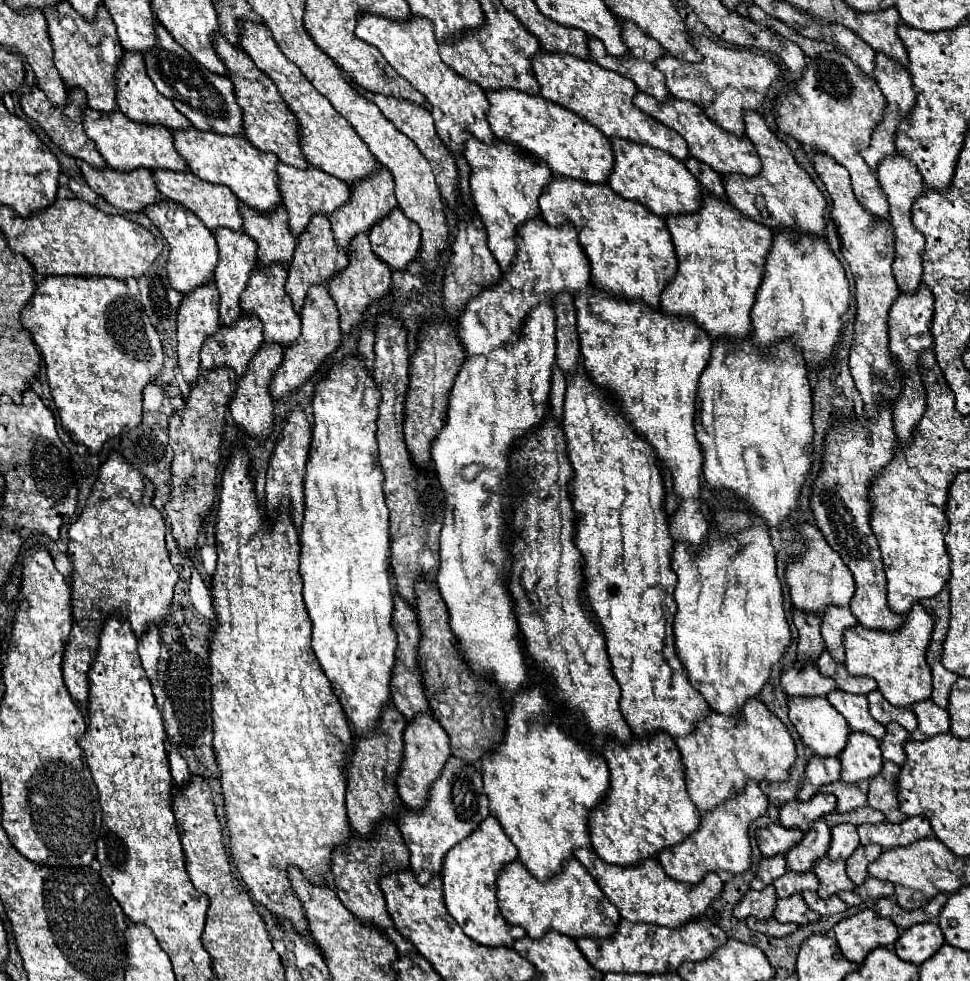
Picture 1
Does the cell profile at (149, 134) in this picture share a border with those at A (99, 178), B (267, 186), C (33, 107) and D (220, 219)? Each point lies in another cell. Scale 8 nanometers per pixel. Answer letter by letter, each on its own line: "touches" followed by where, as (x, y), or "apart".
A: touches (129, 170)
B: touches (177, 150)
C: touches (91, 139)
D: touches (169, 169)

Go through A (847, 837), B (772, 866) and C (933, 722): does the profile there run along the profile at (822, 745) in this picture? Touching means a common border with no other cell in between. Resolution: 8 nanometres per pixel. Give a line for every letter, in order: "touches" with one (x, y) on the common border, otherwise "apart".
A: apart
B: apart
C: apart

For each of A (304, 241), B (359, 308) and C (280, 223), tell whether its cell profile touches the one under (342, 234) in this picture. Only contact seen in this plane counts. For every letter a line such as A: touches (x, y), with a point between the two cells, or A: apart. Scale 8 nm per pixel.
A: touches (334, 237)
B: touches (353, 237)
C: apart

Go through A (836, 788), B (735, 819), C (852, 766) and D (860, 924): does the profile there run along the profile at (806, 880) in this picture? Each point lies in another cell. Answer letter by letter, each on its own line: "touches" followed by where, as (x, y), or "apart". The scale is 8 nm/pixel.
A: apart
B: apart
C: apart
D: apart

